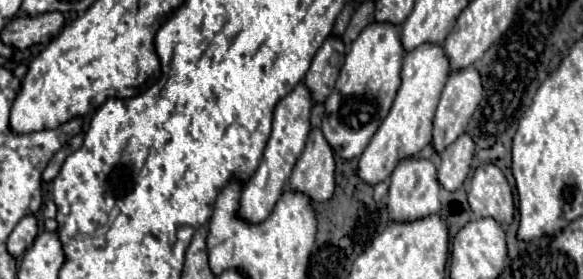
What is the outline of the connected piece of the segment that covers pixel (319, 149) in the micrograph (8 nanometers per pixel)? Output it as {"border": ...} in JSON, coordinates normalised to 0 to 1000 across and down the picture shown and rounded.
{"border":[[[547,459],[530,473],[523,538],[516,545],[496,667],[513,667],[513,681],[527,681],[540,724],[557,724],[571,703],[575,674],[575,559]]]}

